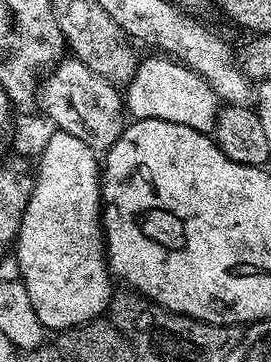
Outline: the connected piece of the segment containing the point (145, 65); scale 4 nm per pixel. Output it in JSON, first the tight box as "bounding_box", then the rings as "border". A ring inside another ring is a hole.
{"bounding_box":[124,55,220,134],"border":[[[166,55],[154,56],[158,57],[150,57],[147,61],[146,58],[139,60],[135,77],[129,85],[125,86],[124,102],[129,116],[140,121],[144,119],[164,119],[167,125],[180,123],[184,127],[192,127],[197,133],[213,134],[220,102],[211,85],[196,70],[189,69],[181,61],[171,59]]]}

